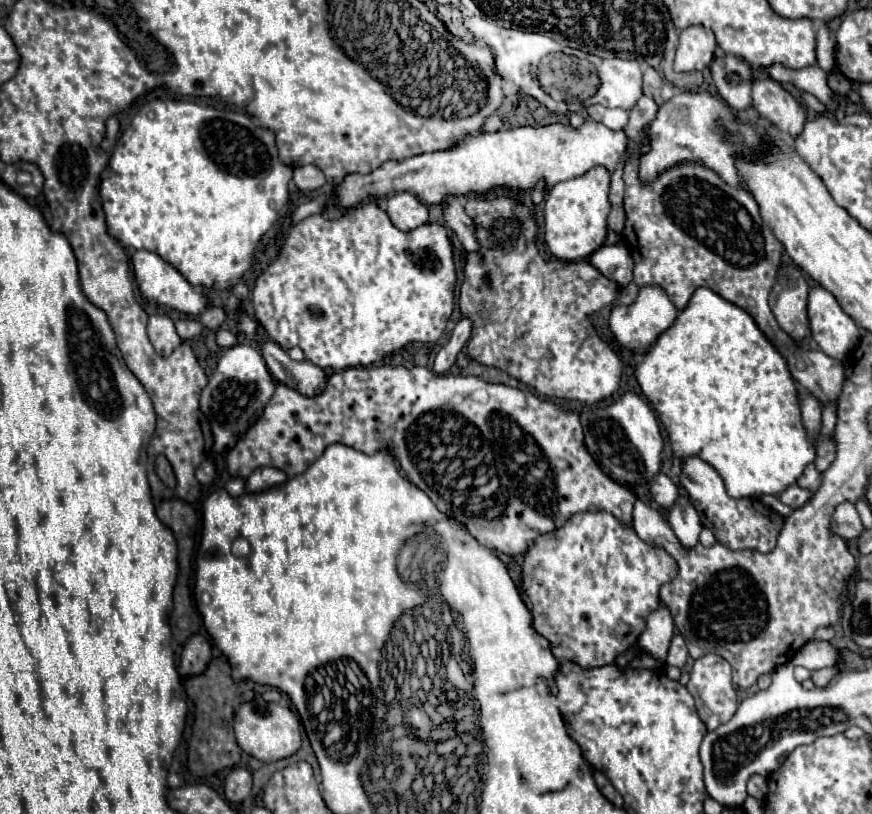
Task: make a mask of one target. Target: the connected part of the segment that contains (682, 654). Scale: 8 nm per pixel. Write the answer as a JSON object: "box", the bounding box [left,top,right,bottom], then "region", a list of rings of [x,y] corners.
{"box":[667,634,687,668],"region":[[[675,634],[673,640],[671,640],[671,648],[669,648],[669,656],[667,656],[667,664],[669,666],[677,666],[677,668],[683,668],[685,662],[687,662],[687,646],[685,646],[685,640],[683,636]]]}

